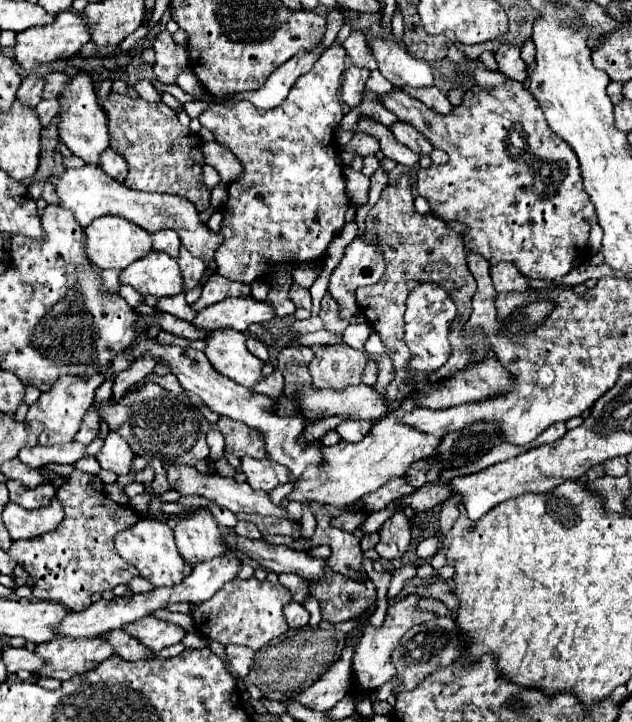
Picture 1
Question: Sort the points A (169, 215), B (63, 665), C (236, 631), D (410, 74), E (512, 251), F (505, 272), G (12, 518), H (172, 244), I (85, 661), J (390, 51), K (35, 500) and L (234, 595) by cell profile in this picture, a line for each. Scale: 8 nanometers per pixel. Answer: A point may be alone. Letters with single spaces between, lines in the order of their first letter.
A
B I
C L
D J
E
F
G
H
K

